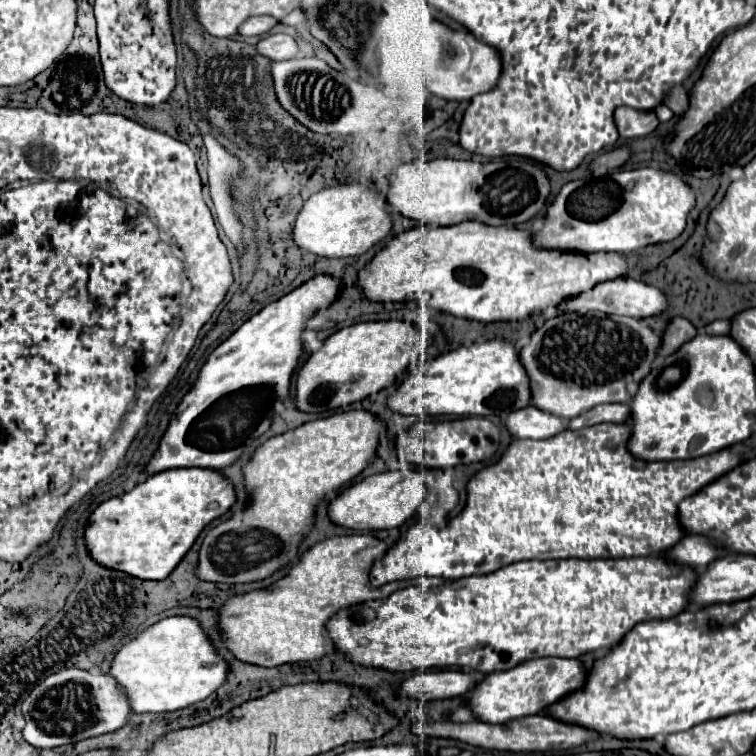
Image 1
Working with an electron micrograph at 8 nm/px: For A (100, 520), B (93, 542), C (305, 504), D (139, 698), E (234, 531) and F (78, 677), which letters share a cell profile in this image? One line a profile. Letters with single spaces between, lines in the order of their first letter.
A B
C E
D
F

